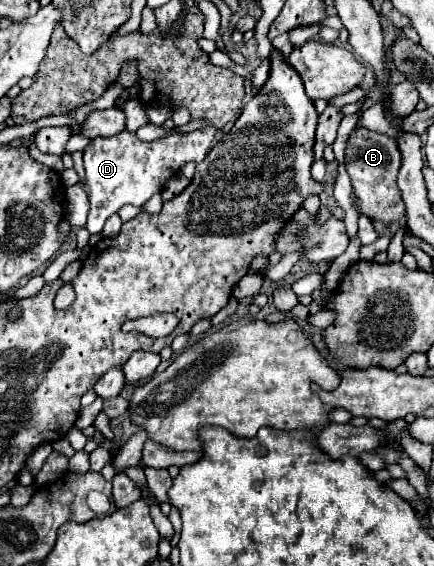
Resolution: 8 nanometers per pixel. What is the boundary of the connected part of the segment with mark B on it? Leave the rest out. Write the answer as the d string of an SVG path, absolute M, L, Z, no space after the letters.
M354 129L346 147L346 161L354 193L358 195L362 213L366 217L382 223L394 223L406 217L406 207L400 197L400 189L396 185L396 173L400 169L400 149L396 149L394 139L386 137L384 133Z

